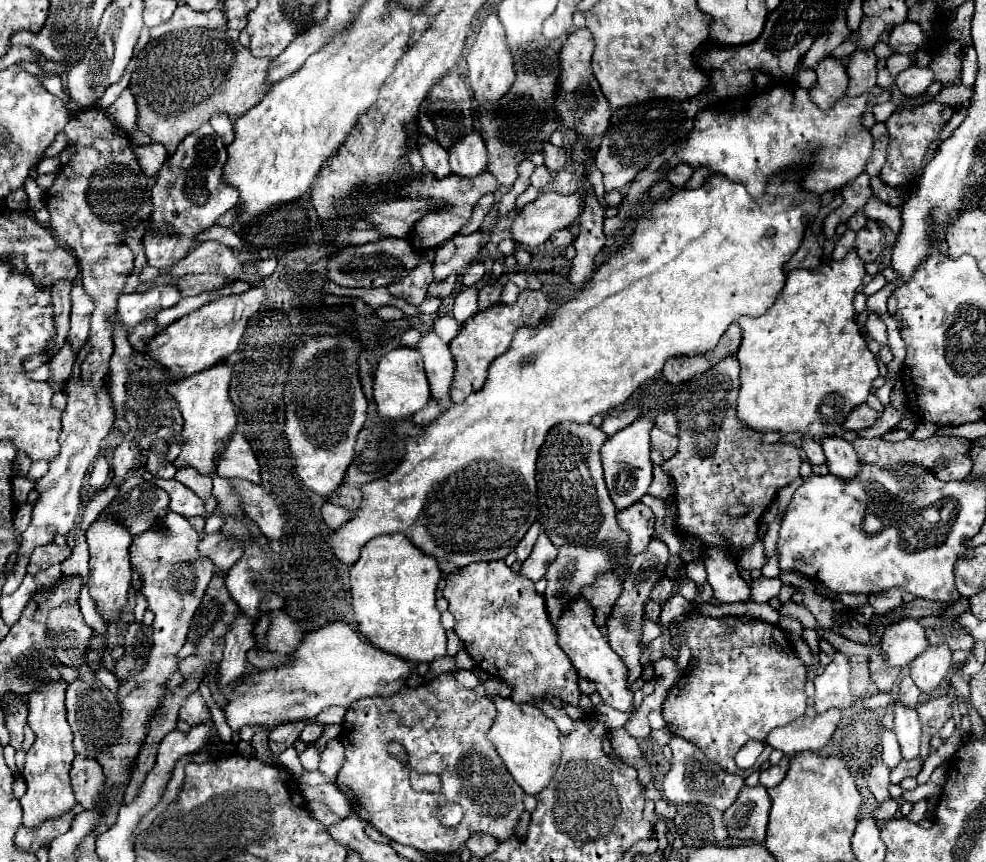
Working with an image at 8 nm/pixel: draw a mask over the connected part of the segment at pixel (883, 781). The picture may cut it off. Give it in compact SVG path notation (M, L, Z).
M879 762L873 766L871 776L869 776L869 790L873 792L873 796L877 798L877 802L887 800L889 798L889 768Z

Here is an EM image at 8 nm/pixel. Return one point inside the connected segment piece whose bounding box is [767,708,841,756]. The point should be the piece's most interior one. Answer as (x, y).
(811, 733)

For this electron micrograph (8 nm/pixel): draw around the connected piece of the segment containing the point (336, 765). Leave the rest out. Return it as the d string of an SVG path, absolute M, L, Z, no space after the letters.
M329 740L325 750L321 752L321 762L319 762L319 772L329 780L335 782L337 772L343 766L343 744L339 740Z

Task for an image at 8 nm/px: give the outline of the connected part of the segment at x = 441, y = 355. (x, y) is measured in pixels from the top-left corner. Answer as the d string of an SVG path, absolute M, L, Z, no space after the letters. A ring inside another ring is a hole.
M433 332L423 336L417 344L417 350L423 356L425 362L425 374L429 380L431 396L433 400L439 400L441 408L447 410L453 406L453 400L449 396L451 384L453 384L453 358L449 352L449 346L441 342L441 338Z

